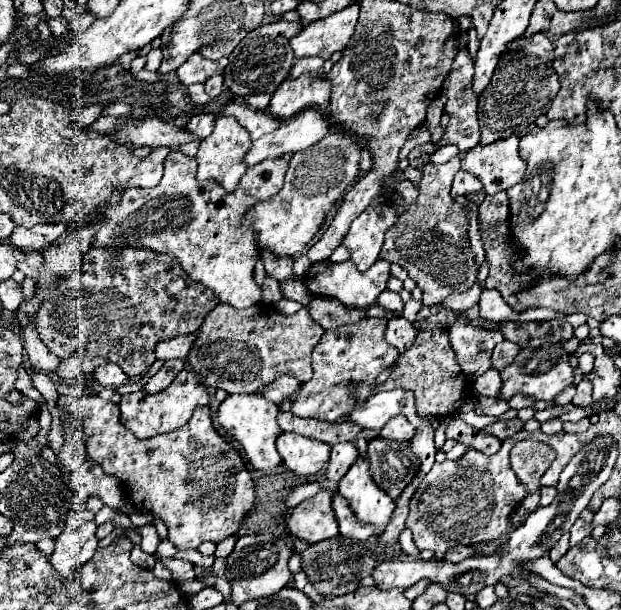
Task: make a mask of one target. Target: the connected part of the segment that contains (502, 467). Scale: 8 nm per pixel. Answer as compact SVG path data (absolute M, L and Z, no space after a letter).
M508 438L492 456L468 448L460 460L444 460L442 464L432 466L412 496L406 520L420 550L446 552L458 544L490 544L506 532L510 514L514 514L516 506L528 494L526 486L510 468L510 448L512 440Z

